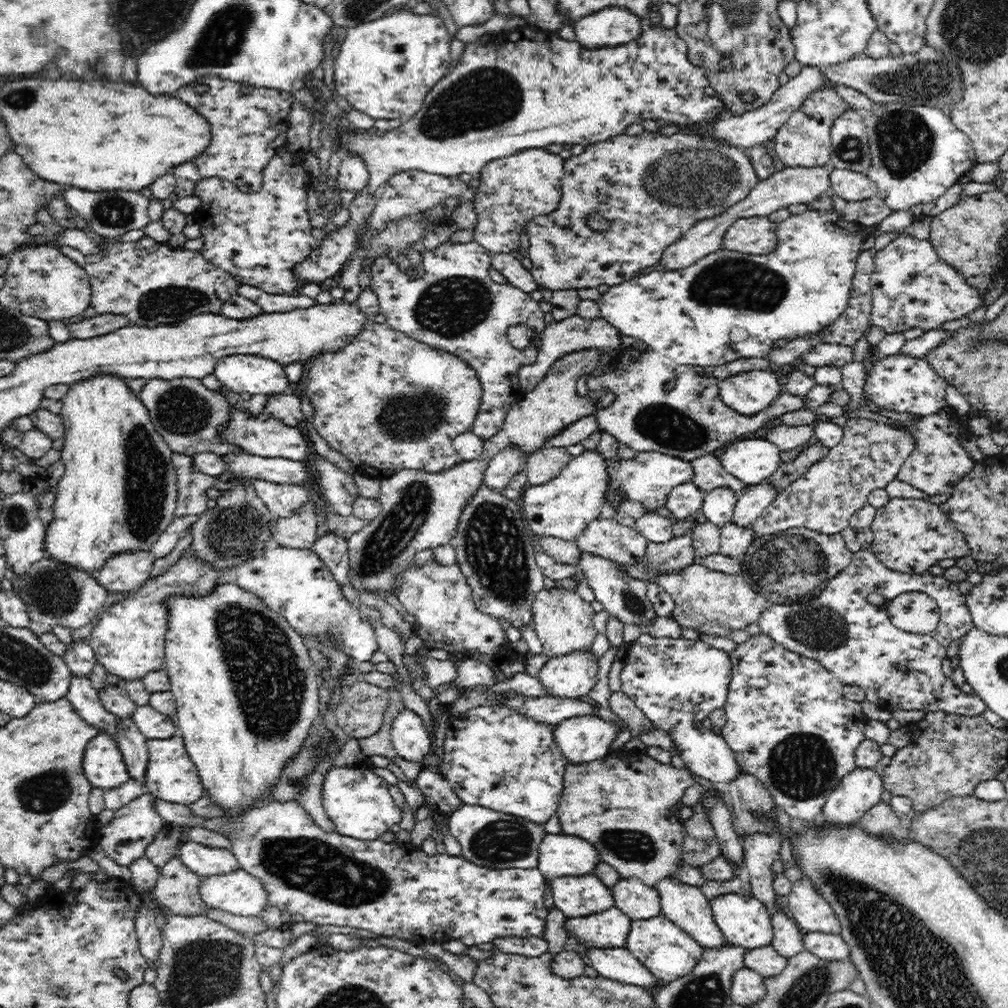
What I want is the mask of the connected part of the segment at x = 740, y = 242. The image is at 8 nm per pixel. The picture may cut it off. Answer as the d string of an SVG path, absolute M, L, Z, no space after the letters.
M766 216L736 220L723 237L724 249L748 255L772 254L778 246L776 227Z

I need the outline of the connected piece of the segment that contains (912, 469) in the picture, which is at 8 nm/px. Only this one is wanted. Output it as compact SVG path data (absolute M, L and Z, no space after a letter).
M948 407L942 408L936 414L928 416L913 416L911 421L904 421L908 428L898 428L902 431L912 433L912 438L916 439L913 445L914 450L909 458L902 464L897 479L911 484L914 488L925 492L930 496L940 496L940 494L951 494L955 484L969 474L974 468L975 462L970 459L970 455L964 451L964 447L959 442L959 438L971 434L968 425L962 425L962 419L953 415Z

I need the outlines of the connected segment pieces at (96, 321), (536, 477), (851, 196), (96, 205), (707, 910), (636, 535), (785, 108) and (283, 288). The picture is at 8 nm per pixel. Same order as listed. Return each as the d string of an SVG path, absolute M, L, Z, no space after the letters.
M100 314L94 318L86 318L77 324L70 324L67 327L72 339L86 340L130 325L124 316Z
M540 447L527 456L524 473L528 483L536 486L552 480L572 458L565 447Z
M830 167L830 172L830 192L843 200L858 202L877 196L877 185L866 173L832 167Z
M66 187L63 195L68 208L76 211L87 221L88 227L85 230L104 238L122 237L130 230L143 230L151 223L151 216L148 213L151 201L138 192L122 190L88 192L86 189Z
M676 875L659 880L654 885L661 898L661 912L672 922L682 927L687 934L690 934L703 949L716 948L725 945L724 935L714 920L710 900L700 890L700 887L683 883Z
M597 518L576 540L581 552L624 564L638 564L646 554L648 540L634 526L622 526L615 518Z
M804 64L802 66L802 72L796 78L792 78L786 84L781 85L763 107L738 116L730 115L715 120L709 126L703 128L704 135L715 137L715 140L727 141L728 144L735 145L736 148L741 148L745 151L754 146L763 145L766 142L771 144L780 126L808 98L809 94L820 89L822 82L824 82L822 75L825 71L826 69L824 68Z
M279 148L277 153L270 159L268 166L263 171L263 184L261 190L247 194L241 192L232 182L224 181L218 177L204 178L196 182L194 196L202 201L202 205L193 213L194 222L200 226L201 238L204 243L202 253L212 264L219 265L232 276L239 277L242 284L250 285L268 294L297 294L296 290L306 282L292 274L292 266L300 264L300 260L309 256L318 245L320 240L312 236L314 223L308 215L309 173L300 165L300 156L303 152L290 152L286 148Z

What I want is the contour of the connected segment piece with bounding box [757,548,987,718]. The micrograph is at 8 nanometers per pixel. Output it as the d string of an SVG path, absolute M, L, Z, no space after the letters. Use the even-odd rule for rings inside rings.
M862 548L853 554L852 562L850 566L844 570L844 572L840 572L840 574L836 574L834 578L830 578L827 584L823 587L820 592L816 592L815 594L810 594L807 596L798 597L797 599L791 599L788 604L773 604L769 608L765 608L760 616L758 617L758 625L761 628L761 632L765 635L768 635L768 638L774 639L780 646L788 649L790 652L794 652L796 655L808 657L811 660L816 660L820 662L822 666L824 666L829 672L832 672L832 675L842 683L844 686L852 686L859 687L865 691L867 700L871 703L877 704L878 707L893 711L893 710L923 710L926 712L936 712L936 711L944 711L955 716L983 716L984 711L987 709L986 703L978 697L978 695L973 694L972 692L962 692L956 687L956 684L953 683L952 675L948 676L948 672L944 672L944 657L947 654L948 646L954 642L954 640L958 638L962 638L967 632L970 632L974 627L974 623L971 617L971 612L967 607L967 597L960 592L958 589L958 585L951 580L948 580L946 576L942 575L932 575L929 572L924 573L923 575L910 575L908 573L902 573L898 571L890 570L885 564L880 562L880 559L869 550L869 548ZM872 592L878 592L878 594L882 594L884 597L884 602L888 603L893 598L896 598L899 594L903 592L924 592L924 594L930 595L930 597L934 598L936 601L936 605L938 605L938 614L939 614L939 622L936 629L932 630L932 632L928 632L927 635L923 637L918 637L918 635L913 634L912 632L904 632L899 628L896 628L892 621L889 619L886 605L876 606L868 602L868 594L872 594Z

